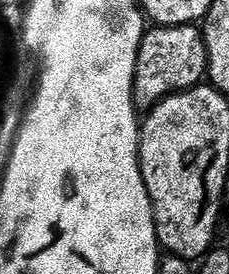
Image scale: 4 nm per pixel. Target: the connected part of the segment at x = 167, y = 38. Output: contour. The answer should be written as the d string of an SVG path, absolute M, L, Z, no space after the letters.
M182 24L176 28L155 26L144 31L135 67L135 106L150 110L166 96L185 92L204 83L207 70L207 41L196 25Z

